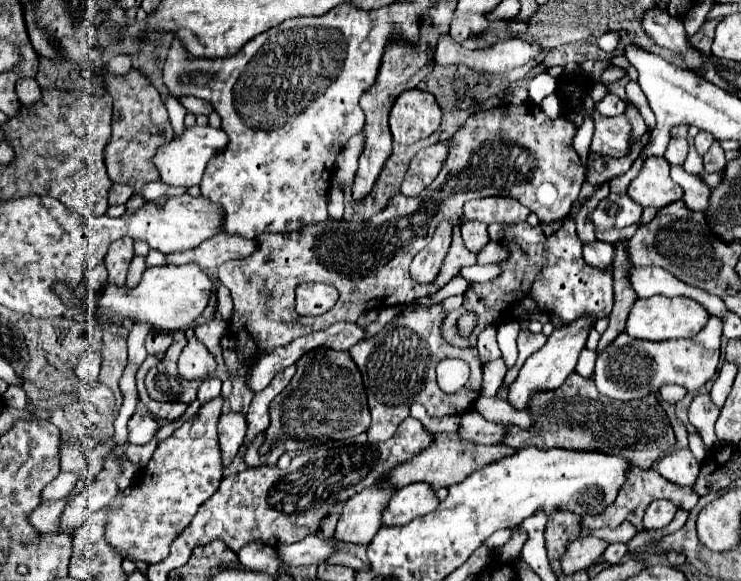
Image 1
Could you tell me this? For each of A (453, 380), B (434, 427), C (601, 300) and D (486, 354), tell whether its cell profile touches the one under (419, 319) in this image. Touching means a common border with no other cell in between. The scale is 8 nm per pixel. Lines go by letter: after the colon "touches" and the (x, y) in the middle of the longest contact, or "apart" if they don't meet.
A: touches (459, 388)
B: touches (429, 414)
C: touches (449, 342)
D: touches (479, 356)

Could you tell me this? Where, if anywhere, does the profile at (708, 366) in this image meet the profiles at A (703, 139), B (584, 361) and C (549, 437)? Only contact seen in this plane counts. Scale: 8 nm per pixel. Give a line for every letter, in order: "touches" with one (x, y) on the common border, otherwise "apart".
A: apart
B: touches (595, 363)
C: touches (617, 398)

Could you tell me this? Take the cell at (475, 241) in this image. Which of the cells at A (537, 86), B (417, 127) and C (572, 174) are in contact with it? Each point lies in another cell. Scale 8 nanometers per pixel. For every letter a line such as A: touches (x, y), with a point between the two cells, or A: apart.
A: apart
B: apart
C: touches (465, 246)

